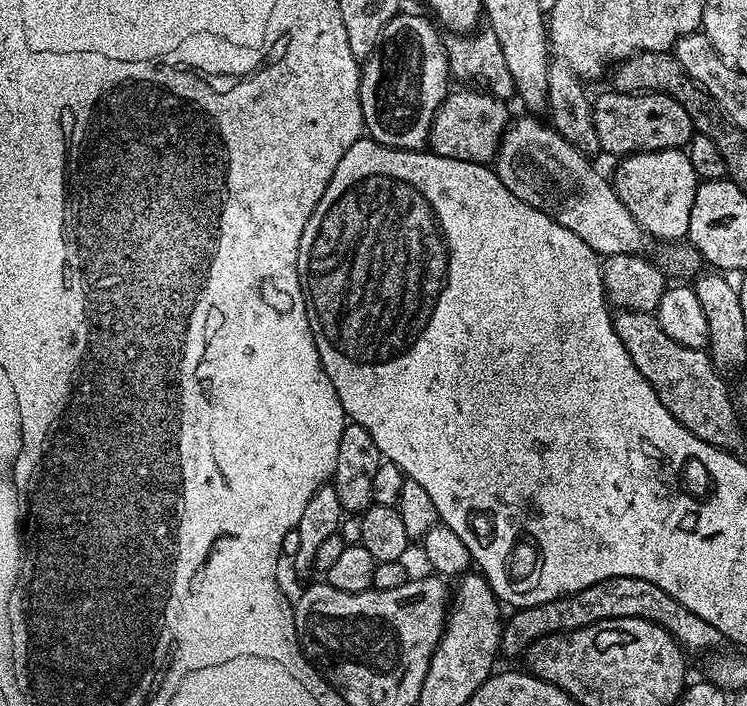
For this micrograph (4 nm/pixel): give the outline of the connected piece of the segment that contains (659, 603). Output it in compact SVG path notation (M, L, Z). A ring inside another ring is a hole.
M606 578L602 582L594 582L594 586L586 586L586 590L578 590L574 594L542 602L538 606L517 608L511 614L513 616L509 620L507 617L503 621L500 634L500 652L508 656L516 656L519 652L520 655L527 653L533 642L544 636L552 636L555 632L573 632L614 618L642 618L662 626L689 653L700 652L703 648L719 649L716 647L726 640L721 632L710 626L710 622L702 622L698 614L686 610L682 602L670 598L666 590L642 578Z

